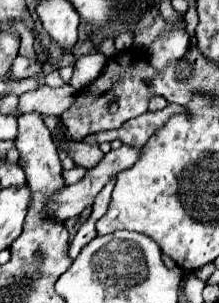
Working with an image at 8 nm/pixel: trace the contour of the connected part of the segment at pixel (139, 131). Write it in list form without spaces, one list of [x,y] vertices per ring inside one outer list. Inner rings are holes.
[[[167,104],[163,110],[157,112],[145,112],[139,118],[129,120],[127,124],[123,124],[119,130],[111,130],[111,132],[97,132],[95,136],[87,136],[83,140],[83,144],[103,144],[103,142],[113,142],[113,140],[121,140],[123,144],[131,144],[131,146],[143,146],[151,134],[155,132],[155,128],[161,128],[163,122],[167,122],[171,116],[177,114],[189,114],[185,110],[185,106],[175,106],[175,104]]]

